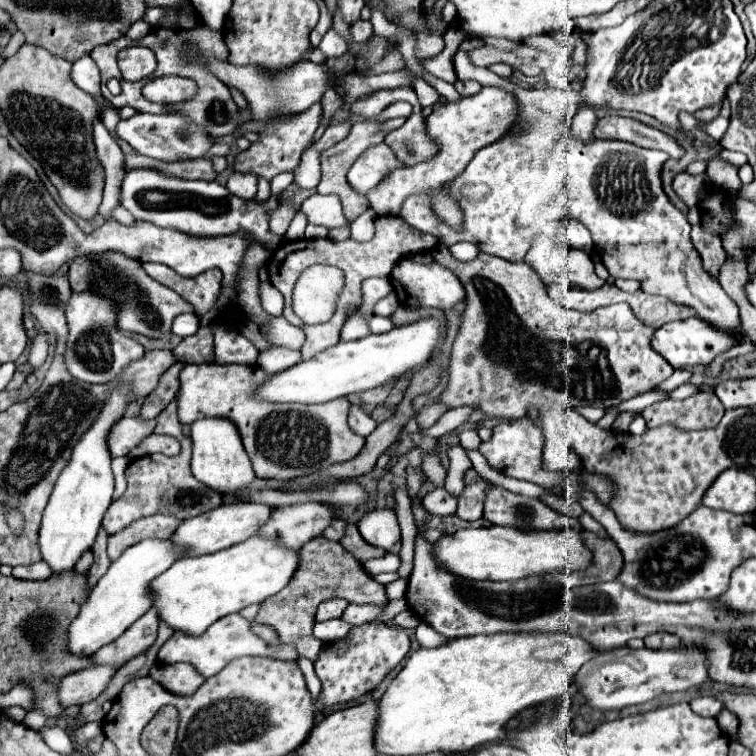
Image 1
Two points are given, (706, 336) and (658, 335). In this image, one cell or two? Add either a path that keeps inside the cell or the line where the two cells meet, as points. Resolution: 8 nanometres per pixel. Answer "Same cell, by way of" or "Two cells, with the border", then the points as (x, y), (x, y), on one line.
Same cell, by way of (682, 337)

